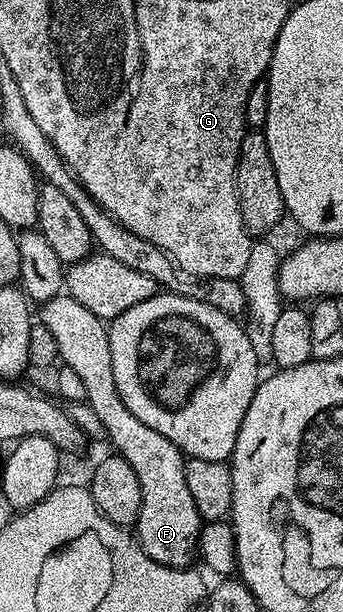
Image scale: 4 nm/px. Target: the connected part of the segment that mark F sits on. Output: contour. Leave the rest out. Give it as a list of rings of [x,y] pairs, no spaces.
[[[59,295],[50,301],[41,302],[40,309],[42,309],[40,324],[48,327],[48,331],[52,331],[52,335],[56,338],[61,364],[72,367],[72,371],[76,371],[76,376],[84,382],[85,404],[90,405],[95,419],[102,424],[107,439],[114,444],[113,452],[123,457],[128,467],[136,471],[136,479],[140,479],[140,515],[136,522],[138,546],[156,563],[173,569],[191,568],[198,557],[198,532],[202,529],[204,522],[202,516],[196,511],[196,502],[192,500],[192,495],[188,492],[188,483],[184,483],[184,467],[187,458],[176,447],[176,443],[172,443],[172,439],[164,439],[160,431],[152,431],[148,423],[140,423],[140,419],[136,419],[136,415],[132,415],[132,411],[124,407],[124,399],[120,399],[116,391],[116,377],[112,375],[112,347],[107,322],[92,315],[88,307],[76,303],[76,299],[68,295]]]

